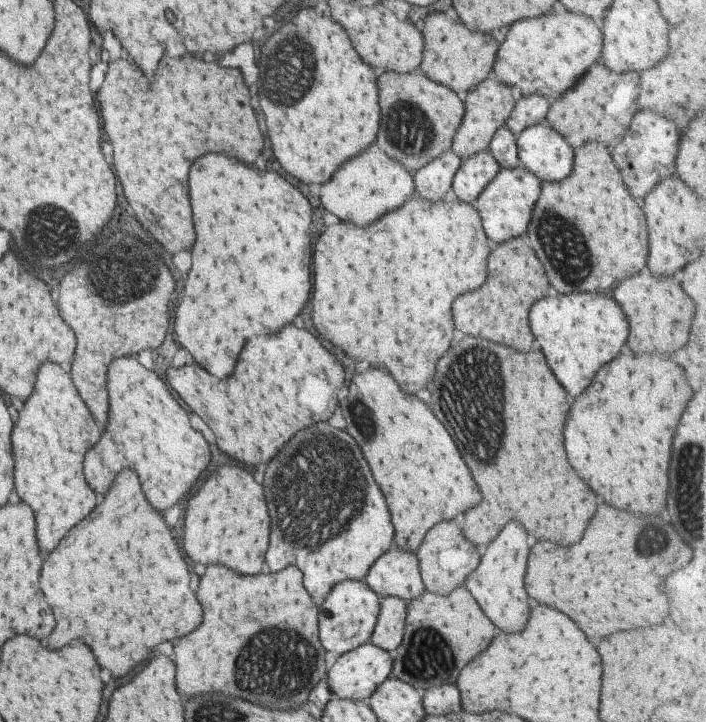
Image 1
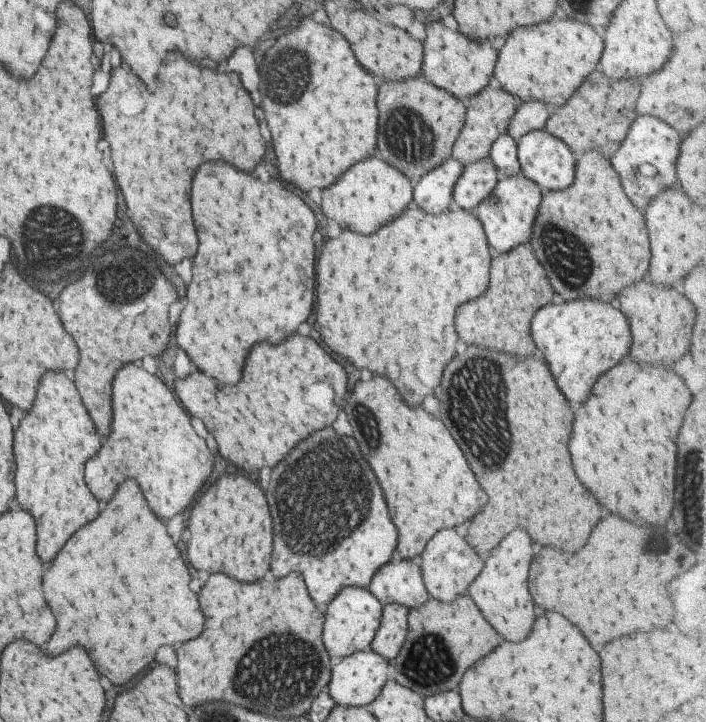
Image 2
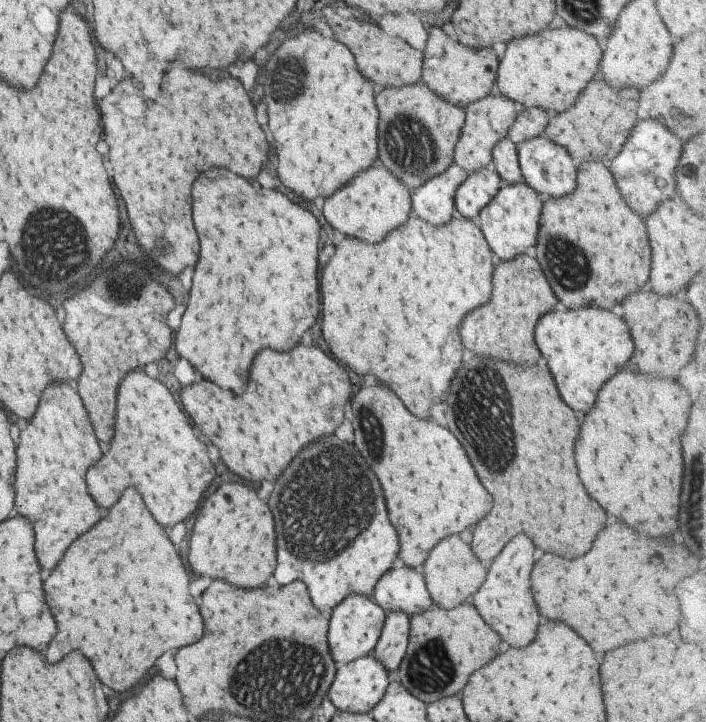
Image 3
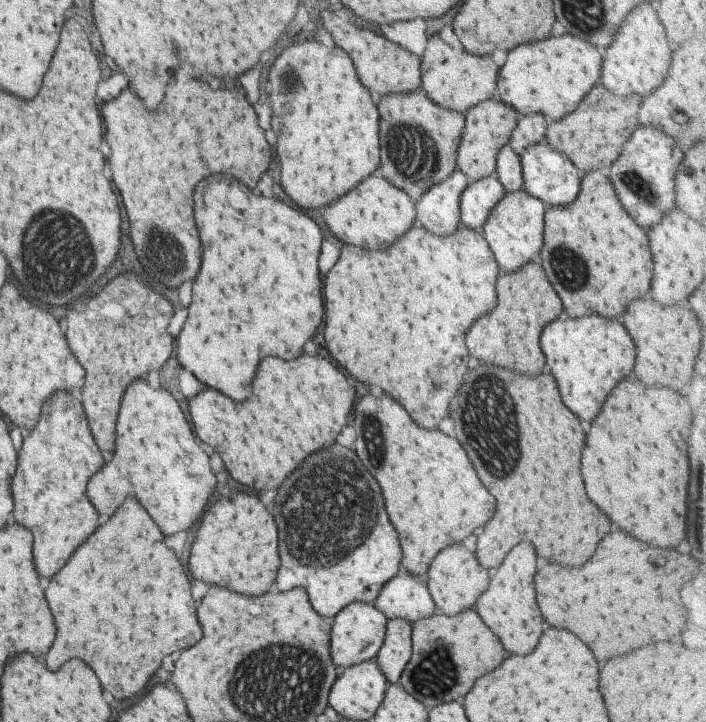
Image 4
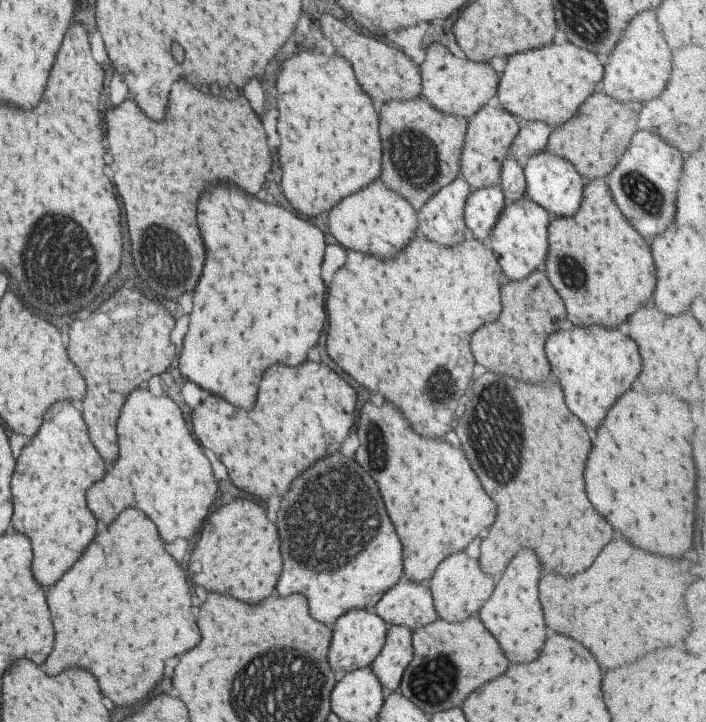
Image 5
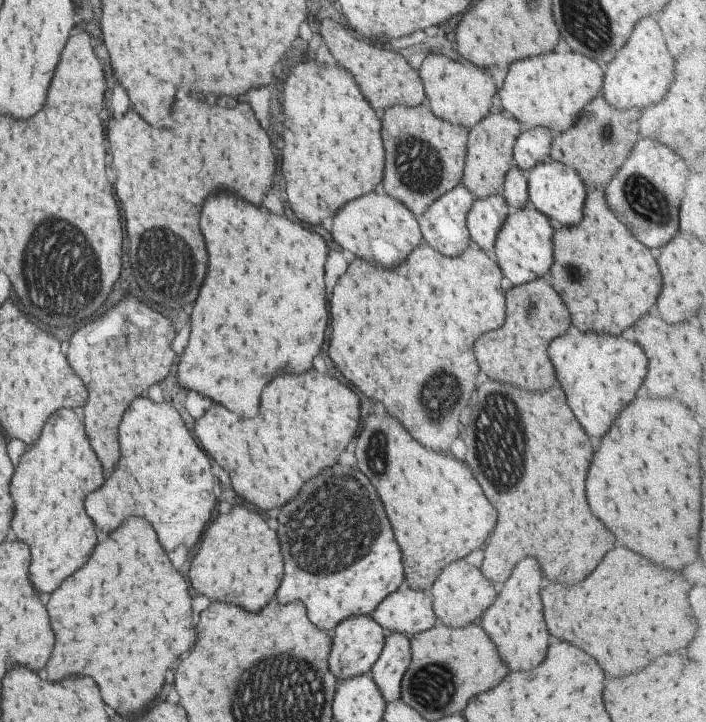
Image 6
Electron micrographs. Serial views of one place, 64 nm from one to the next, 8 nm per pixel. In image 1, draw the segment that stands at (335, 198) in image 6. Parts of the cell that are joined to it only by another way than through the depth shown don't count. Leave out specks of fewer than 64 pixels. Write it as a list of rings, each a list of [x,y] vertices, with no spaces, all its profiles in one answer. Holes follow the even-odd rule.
[[[299,10],[289,24],[283,24],[269,36],[259,52],[257,66],[261,76],[257,78],[261,84],[255,84],[259,86],[259,106],[265,116],[271,152],[285,174],[303,184],[323,184],[331,178],[337,166],[365,150],[375,140],[379,126],[375,74],[357,58],[345,30],[329,18],[317,16],[313,10]]]

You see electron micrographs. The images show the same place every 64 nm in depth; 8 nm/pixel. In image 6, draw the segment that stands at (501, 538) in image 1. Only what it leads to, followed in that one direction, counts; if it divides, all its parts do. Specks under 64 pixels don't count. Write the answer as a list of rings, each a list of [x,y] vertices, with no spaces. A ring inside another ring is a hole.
[[[533,558],[517,562],[513,574],[509,576],[509,582],[505,582],[493,606],[489,606],[489,610],[485,610],[485,614],[481,616],[481,628],[491,638],[499,660],[509,668],[509,672],[531,670],[541,662],[541,658],[545,658],[549,634],[543,624],[539,602],[541,580],[541,570]]]

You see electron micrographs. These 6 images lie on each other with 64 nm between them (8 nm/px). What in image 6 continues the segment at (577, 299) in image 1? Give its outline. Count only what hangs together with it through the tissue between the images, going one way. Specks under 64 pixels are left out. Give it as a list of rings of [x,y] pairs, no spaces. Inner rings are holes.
[[[571,328],[563,336],[553,339],[546,353],[575,420],[585,434],[595,440],[609,430],[613,418],[617,418],[617,414],[635,398],[647,372],[643,350],[621,336],[595,336]]]

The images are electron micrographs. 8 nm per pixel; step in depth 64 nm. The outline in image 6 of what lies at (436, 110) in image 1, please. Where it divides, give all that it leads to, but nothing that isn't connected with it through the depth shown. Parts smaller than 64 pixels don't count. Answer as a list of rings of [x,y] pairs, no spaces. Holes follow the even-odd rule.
[[[425,104],[419,108],[387,108],[381,120],[381,140],[385,148],[383,192],[402,202],[419,217],[442,194],[461,184],[466,140],[465,127],[437,120]]]

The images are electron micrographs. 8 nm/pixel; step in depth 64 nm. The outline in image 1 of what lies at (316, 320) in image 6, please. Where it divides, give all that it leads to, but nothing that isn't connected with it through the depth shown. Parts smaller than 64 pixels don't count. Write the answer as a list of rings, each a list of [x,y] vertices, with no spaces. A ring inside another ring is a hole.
[[[205,154],[193,162],[187,186],[197,238],[191,250],[191,270],[183,290],[223,290],[223,310],[229,310],[229,304],[237,302],[237,306],[231,308],[237,314],[229,318],[235,320],[235,324],[229,320],[225,322],[227,330],[223,334],[223,352],[201,356],[195,354],[199,348],[195,334],[201,334],[199,330],[207,322],[199,318],[197,324],[195,308],[183,302],[179,308],[181,320],[175,312],[177,340],[209,374],[227,378],[237,362],[239,350],[245,344],[245,340],[237,338],[279,332],[285,324],[295,320],[307,302],[307,294],[311,290],[311,206],[275,172],[257,172],[221,154]],[[185,330],[193,332],[187,340],[183,338]]]

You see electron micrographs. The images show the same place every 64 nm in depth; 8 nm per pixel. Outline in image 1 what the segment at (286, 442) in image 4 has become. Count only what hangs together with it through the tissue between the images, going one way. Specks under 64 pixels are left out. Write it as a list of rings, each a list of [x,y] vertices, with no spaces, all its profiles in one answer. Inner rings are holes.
[[[285,326],[275,336],[245,342],[233,374],[221,382],[225,388],[217,388],[217,378],[193,364],[169,370],[167,380],[179,400],[209,426],[223,454],[245,466],[257,466],[269,462],[295,432],[333,414],[343,368],[309,332]]]

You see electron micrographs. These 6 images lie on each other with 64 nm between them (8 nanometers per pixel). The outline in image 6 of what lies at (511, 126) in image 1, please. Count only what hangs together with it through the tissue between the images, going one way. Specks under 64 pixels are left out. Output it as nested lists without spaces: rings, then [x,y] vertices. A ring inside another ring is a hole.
[[[529,127],[519,133],[512,148],[513,166],[526,173],[533,165],[547,160],[553,137],[553,133],[543,127]]]

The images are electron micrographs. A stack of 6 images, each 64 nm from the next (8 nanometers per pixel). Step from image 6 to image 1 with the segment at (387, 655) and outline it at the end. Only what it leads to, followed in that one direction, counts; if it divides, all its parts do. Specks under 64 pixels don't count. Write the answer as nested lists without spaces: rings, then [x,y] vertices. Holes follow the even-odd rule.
[[[385,597],[380,601],[377,620],[369,638],[373,646],[393,655],[402,641],[407,604],[397,597]]]

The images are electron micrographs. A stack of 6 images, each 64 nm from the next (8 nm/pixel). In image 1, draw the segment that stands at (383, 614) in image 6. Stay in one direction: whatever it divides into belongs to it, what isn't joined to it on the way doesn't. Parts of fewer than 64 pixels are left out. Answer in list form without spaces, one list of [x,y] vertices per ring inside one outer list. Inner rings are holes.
[[[389,548],[369,567],[363,582],[381,599],[397,597],[405,604],[421,596],[421,578],[415,554]]]

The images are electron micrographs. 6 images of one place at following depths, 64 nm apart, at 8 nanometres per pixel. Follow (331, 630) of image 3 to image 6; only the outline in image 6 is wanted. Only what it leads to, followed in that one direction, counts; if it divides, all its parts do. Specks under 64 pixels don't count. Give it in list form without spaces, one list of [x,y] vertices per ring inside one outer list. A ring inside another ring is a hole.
[[[355,615],[341,621],[331,632],[330,651],[327,657],[329,672],[341,682],[351,677],[369,674],[384,645],[386,632],[369,616]]]

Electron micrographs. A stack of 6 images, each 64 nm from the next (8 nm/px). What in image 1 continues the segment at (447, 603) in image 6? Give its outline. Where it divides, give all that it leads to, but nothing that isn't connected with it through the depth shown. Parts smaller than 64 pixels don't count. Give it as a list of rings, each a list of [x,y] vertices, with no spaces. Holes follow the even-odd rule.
[[[441,522],[425,534],[425,542],[421,542],[421,546],[417,548],[417,560],[425,590],[447,596],[453,588],[461,586],[465,578],[477,568],[479,554],[451,522]]]

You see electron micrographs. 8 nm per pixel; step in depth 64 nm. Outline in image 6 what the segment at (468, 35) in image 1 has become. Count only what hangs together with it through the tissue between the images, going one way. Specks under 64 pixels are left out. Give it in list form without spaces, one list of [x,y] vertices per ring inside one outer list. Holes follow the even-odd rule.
[[[431,54],[425,57],[417,70],[422,82],[427,106],[431,112],[452,125],[465,127],[467,130],[475,126],[482,118],[490,114],[491,98],[495,94],[495,86],[490,74],[485,69],[467,62],[454,62],[445,56]]]

